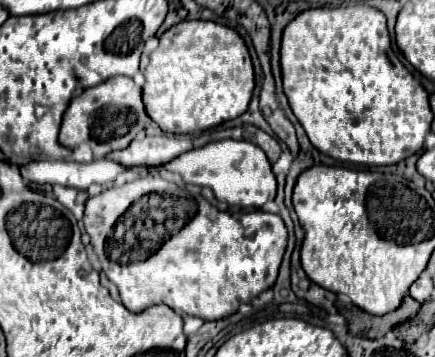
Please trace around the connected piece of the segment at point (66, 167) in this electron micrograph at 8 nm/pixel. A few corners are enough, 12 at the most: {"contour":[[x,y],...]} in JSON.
{"contour":[[101,158],[79,162],[29,162],[21,176],[33,184],[87,190],[111,184],[127,170]]}

